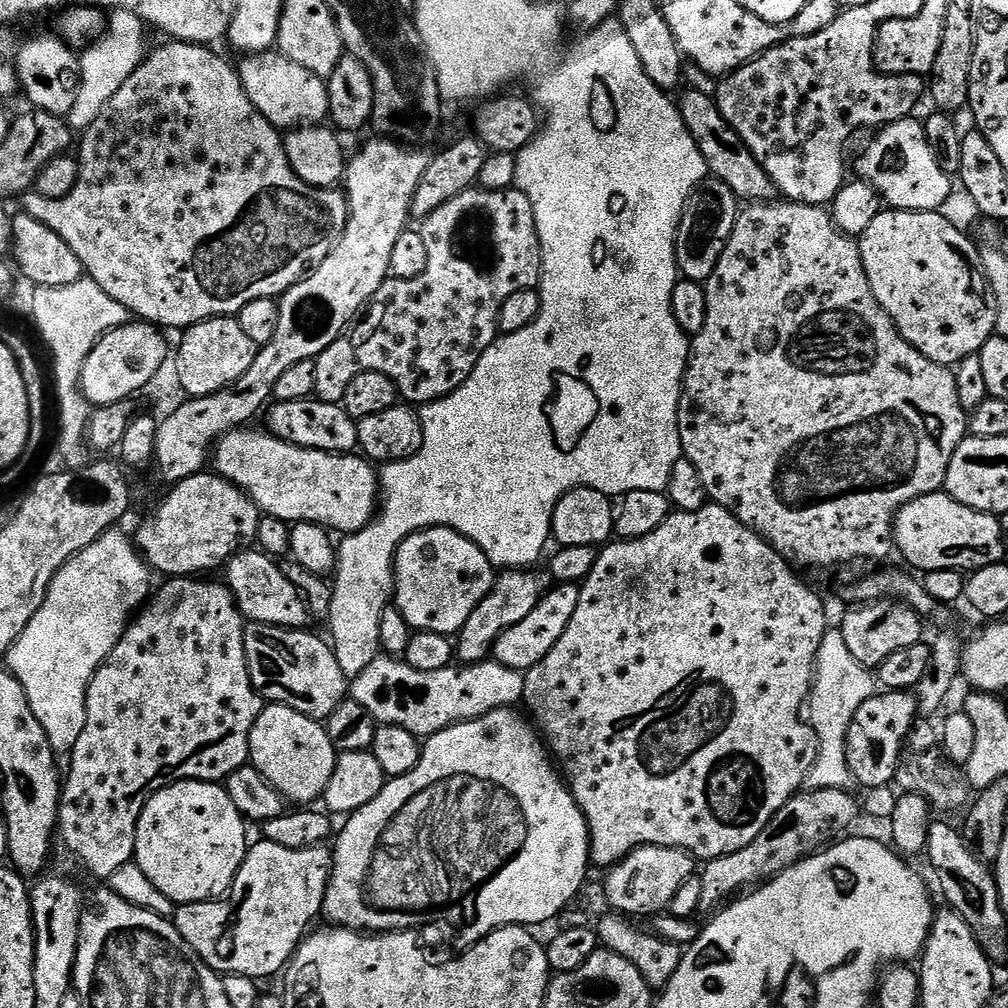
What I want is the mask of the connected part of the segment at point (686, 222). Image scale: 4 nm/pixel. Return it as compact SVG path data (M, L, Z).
M705 179L693 192L684 207L676 235L676 266L683 279L706 282L710 274L714 274L714 266L718 266L718 258L722 258L722 250L726 250L726 242L736 228L736 218L741 211L742 204L734 190L721 180Z

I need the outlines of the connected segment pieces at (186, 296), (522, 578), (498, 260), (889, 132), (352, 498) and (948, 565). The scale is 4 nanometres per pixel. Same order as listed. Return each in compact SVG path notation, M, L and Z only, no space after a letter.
M164 43L168 44L153 52L151 49L145 55L138 70L122 82L122 90L106 102L102 114L94 118L90 127L83 129L81 136L84 137L78 140L80 173L74 190L70 190L66 198L53 200L48 200L41 192L29 190L22 197L22 212L50 226L50 230L54 230L54 234L58 234L58 238L62 238L62 242L78 254L78 262L82 262L87 279L98 282L98 286L102 286L114 302L122 302L133 317L164 330L183 330L212 316L235 317L242 306L246 306L246 302L254 302L254 298L283 296L293 284L303 280L309 270L321 264L342 238L348 225L348 198L336 188L315 188L298 178L288 161L284 136L256 109L254 102L250 102L239 71L233 65L231 68L218 53L212 52L216 50L203 44Z
M504 570L497 575L492 588L478 602L474 614L466 618L466 626L458 633L458 639L454 644L454 656L461 665L477 664L480 660L487 660L492 656L492 646L496 639L510 626L518 626L522 618L526 618L538 606L542 595L540 580L532 570Z
M479 186L470 187L462 194L458 194L458 198L450 198L450 202L438 206L438 210L434 210L434 214L430 214L422 221L422 231L428 255L426 270L422 270L422 274L418 274L418 278L413 280L395 278L385 280L384 285L372 295L359 319L345 328L344 333L333 344L326 346L326 350L322 350L322 354L318 358L318 368L322 373L322 379L317 383L314 393L315 399L325 400L331 404L340 404L346 394L346 386L350 386L350 382L354 382L354 378L358 378L358 374L363 372L381 372L389 376L396 384L397 393L413 406L423 406L432 403L433 400L440 400L444 396L448 396L454 390L458 390L462 386L462 382L466 382L466 378L470 378L480 355L498 339L498 321L502 302L506 302L506 298L510 298L510 294L523 288L536 288L540 283L542 271L540 267L540 239L534 222L534 210L530 206L530 198L526 198L526 194L522 194L515 186L501 192L486 190Z
M916 118L899 120L888 124L872 138L870 148L861 156L860 161L855 161L854 172L859 179L867 180L875 185L882 195L882 200L889 209L902 212L934 212L943 209L944 203L952 196L953 177L938 162L932 149L932 143L924 133L924 125Z
M237 430L220 437L214 448L214 472L240 487L263 515L286 520L289 525L320 524L336 534L360 532L372 523L378 511L378 472L363 455L319 452L288 444L264 430L248 431L252 430Z
M941 490L914 498L896 511L894 548L920 574L934 570L975 570L987 564L998 564L1004 556L1004 528L991 512L979 512L962 506L953 496Z

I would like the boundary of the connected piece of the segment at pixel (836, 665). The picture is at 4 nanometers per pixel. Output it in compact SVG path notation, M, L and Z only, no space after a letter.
M830 630L822 638L822 646L816 655L816 670L812 678L812 691L806 701L806 719L818 738L818 754L810 770L806 784L809 789L849 791L854 781L850 762L846 762L846 734L858 706L877 691L878 684L873 673L850 654L846 638L839 630Z

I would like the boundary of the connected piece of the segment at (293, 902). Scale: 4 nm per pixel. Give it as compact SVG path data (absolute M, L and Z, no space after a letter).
M265 839L259 843L249 847L234 878L232 900L182 904L174 912L178 934L200 955L206 967L218 974L248 976L254 981L289 967L301 940L313 927L312 919L321 915L333 853L328 846L290 850L290 846L278 846L278 842Z

